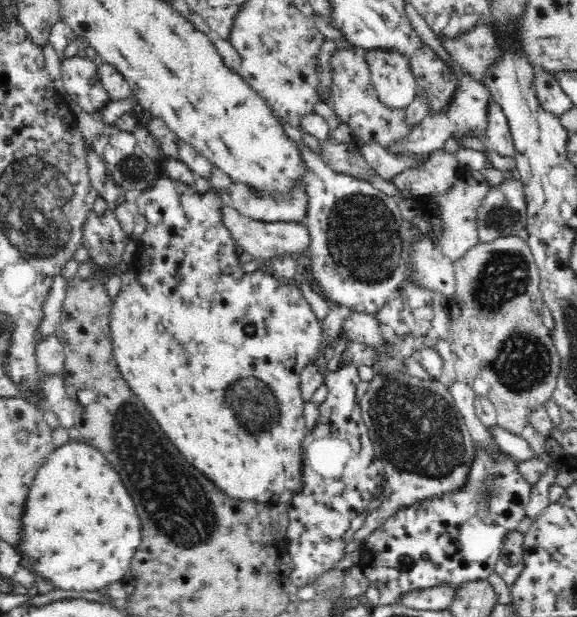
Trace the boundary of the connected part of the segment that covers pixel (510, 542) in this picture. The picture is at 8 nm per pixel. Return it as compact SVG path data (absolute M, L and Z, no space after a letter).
M518 531L510 533L502 545L501 556L495 562L495 572L510 587L524 570L524 535Z

